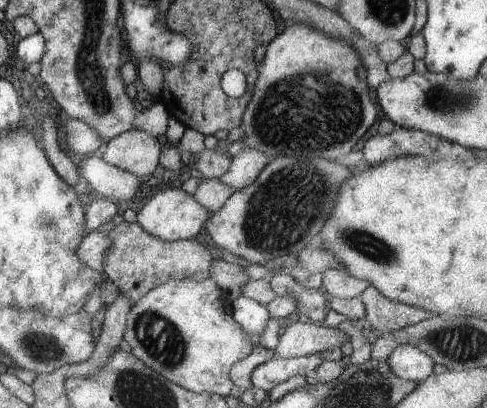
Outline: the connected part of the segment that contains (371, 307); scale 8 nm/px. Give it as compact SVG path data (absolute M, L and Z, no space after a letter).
M369 285L359 297L365 307L363 323L379 331L399 331L433 317L431 311L383 297L373 285Z

